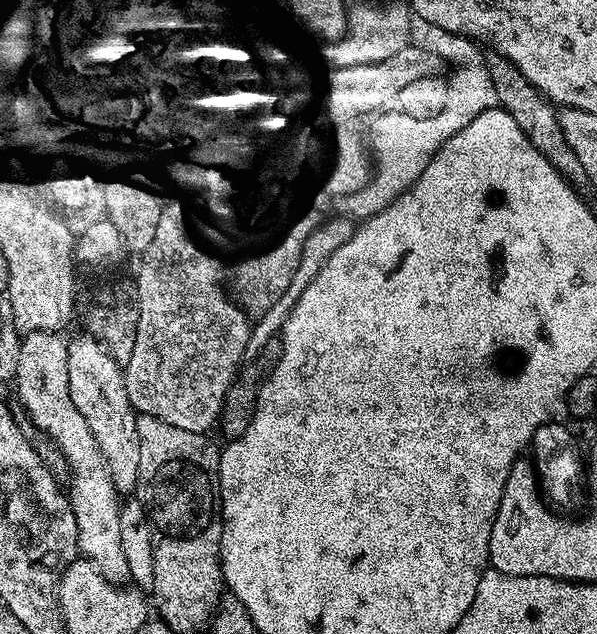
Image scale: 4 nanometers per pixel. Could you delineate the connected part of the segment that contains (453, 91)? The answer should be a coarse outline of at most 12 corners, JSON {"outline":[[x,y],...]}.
{"outline":[[449,34],[446,108],[375,119],[372,181],[343,199],[367,220],[419,181],[468,122],[499,107],[485,55]]}

